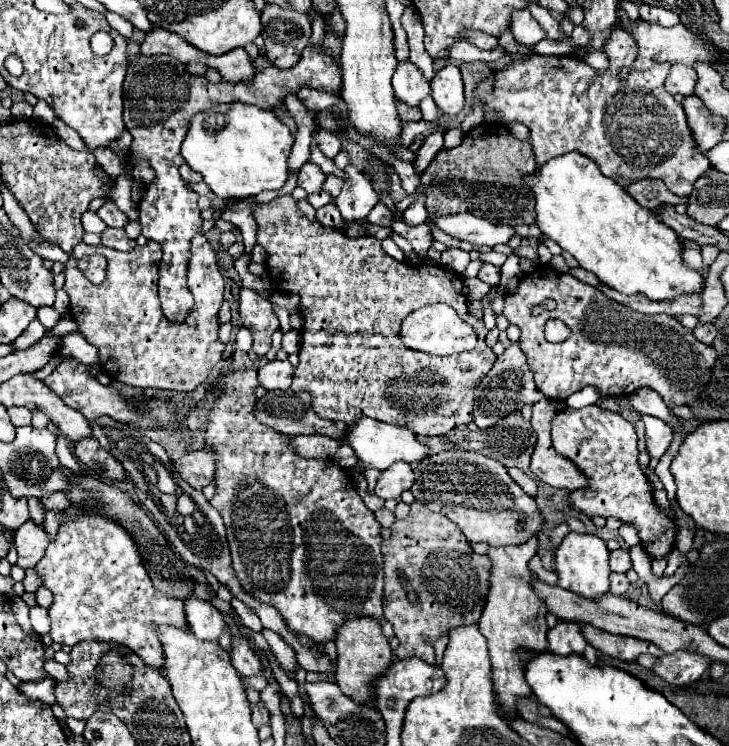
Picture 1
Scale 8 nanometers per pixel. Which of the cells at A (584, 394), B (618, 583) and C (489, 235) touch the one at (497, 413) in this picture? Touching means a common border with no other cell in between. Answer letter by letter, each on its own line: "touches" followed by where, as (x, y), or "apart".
A: apart
B: apart
C: apart

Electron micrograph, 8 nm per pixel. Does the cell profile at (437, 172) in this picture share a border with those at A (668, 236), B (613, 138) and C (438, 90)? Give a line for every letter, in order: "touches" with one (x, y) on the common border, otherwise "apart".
A: touches (531, 192)
B: touches (533, 152)
C: apart

